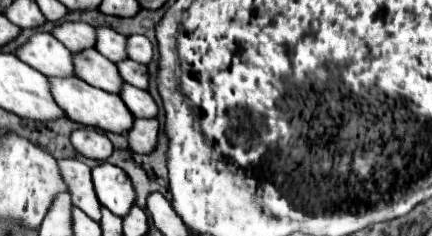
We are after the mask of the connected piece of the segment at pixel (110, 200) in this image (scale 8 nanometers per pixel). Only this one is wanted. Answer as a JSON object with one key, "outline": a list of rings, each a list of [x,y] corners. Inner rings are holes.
{"outline":[[[102,163],[92,169],[92,181],[100,203],[112,213],[126,217],[136,201],[136,191],[128,175],[116,165]]]}

